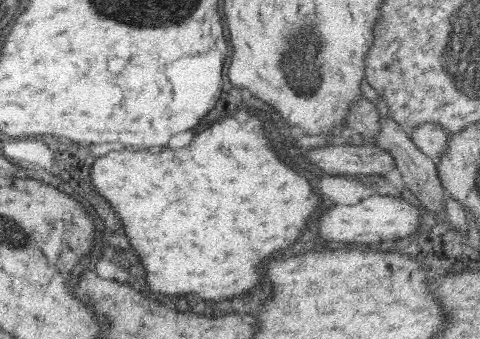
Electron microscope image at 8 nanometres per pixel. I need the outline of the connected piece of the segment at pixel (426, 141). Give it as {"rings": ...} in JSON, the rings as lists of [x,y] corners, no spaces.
{"rings":[[[427,122],[416,125],[409,131],[410,140],[434,163],[444,152],[448,133],[437,123]]]}

